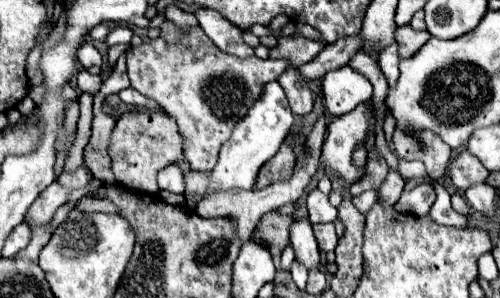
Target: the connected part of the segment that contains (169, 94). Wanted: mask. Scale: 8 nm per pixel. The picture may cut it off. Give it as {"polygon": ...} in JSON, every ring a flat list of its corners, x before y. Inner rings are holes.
{"polygon":[[164,20,156,40,128,48,126,64,132,88,158,102,164,112,176,118,186,144,184,154,194,170,212,170,216,166,220,146,260,98,264,84,278,80,290,66,286,60,260,60,258,56,236,60,236,56,228,56,212,46,212,40,204,36,200,26,184,32,170,20]]}

